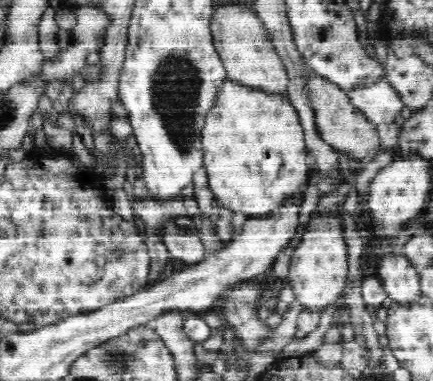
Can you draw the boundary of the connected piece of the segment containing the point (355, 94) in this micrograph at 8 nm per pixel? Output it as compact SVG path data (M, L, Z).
M386 74L373 84L353 86L346 91L349 102L363 112L363 115L375 125L399 122L404 116L401 100L387 82Z

